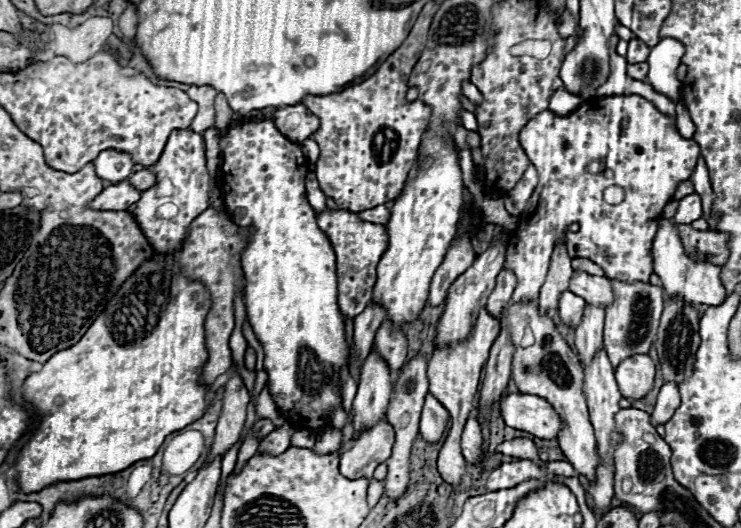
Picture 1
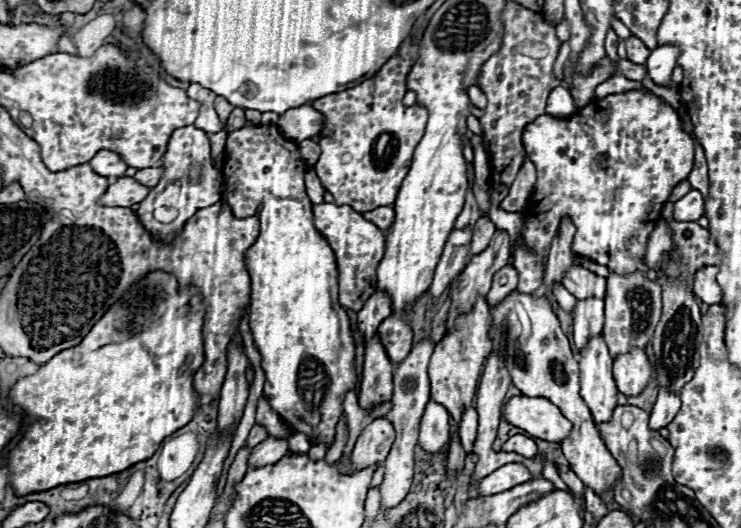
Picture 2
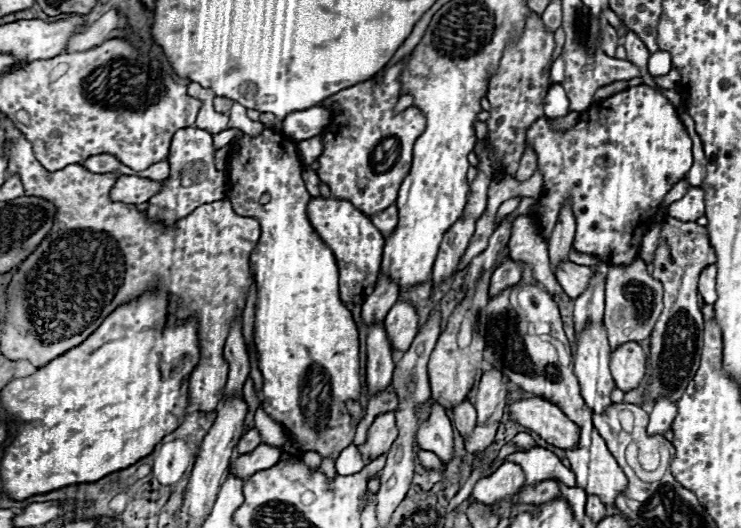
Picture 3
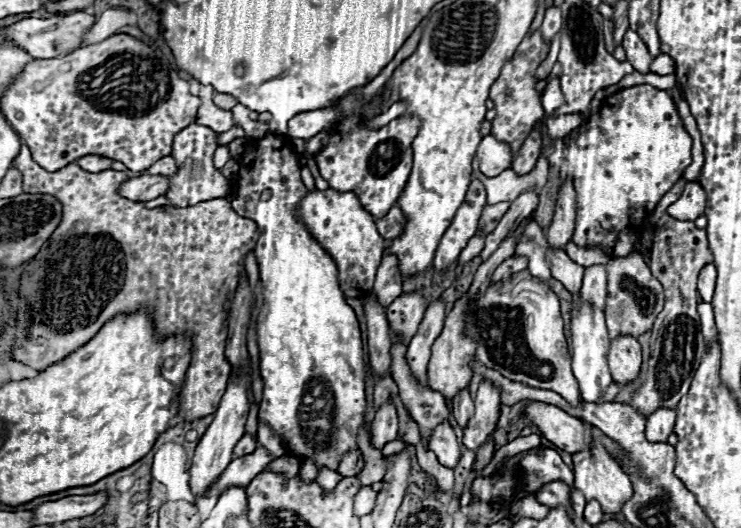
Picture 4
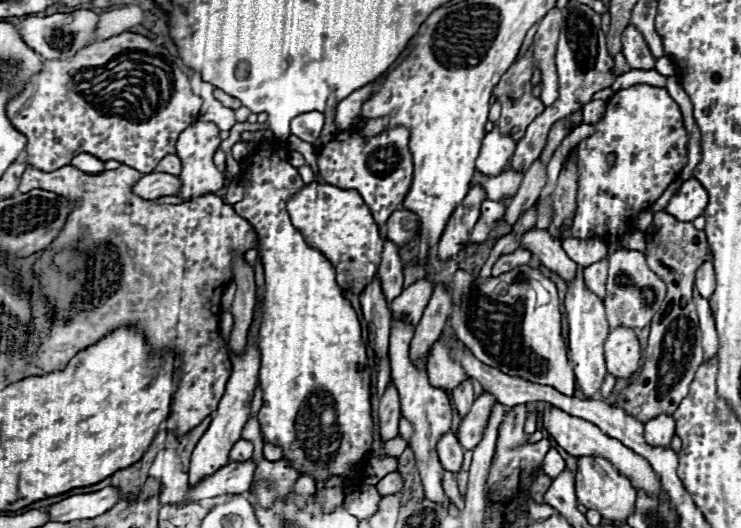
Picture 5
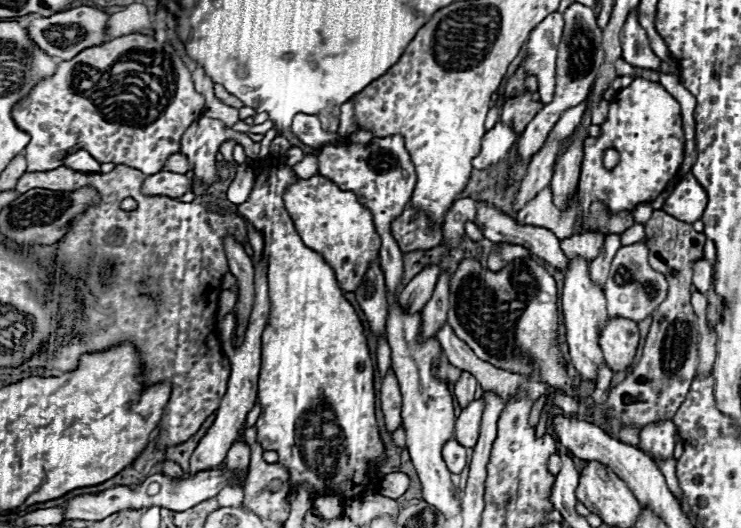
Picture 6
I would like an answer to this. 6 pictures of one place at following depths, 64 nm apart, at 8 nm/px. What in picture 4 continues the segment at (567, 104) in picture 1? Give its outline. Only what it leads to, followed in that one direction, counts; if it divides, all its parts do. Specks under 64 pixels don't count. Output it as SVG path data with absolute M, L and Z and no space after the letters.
M548 80L542 92L542 106L546 114L554 114L560 106L564 106L564 94L560 90L560 80Z

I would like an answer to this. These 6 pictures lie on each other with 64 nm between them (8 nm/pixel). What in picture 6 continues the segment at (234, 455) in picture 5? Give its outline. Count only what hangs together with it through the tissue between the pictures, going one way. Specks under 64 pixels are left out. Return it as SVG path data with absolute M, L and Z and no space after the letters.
M234 442L234 446L228 450L226 466L230 470L246 470L250 462L250 446L246 442Z

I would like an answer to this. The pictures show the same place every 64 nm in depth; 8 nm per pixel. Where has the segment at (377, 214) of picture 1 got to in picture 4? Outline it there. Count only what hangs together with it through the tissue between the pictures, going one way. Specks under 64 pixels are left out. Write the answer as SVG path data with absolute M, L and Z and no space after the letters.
M392 206L384 218L376 220L376 226L378 226L378 232L386 240L392 240L392 238L400 236L400 230L404 228L404 214L400 214L398 206Z

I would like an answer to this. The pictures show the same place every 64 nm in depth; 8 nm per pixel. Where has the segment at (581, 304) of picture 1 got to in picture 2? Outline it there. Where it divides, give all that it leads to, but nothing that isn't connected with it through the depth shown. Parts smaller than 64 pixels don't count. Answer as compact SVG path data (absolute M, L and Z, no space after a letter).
M556 286L554 298L556 298L556 302L560 304L560 308L562 308L564 312L568 312L568 314L572 314L574 308L576 308L576 304L578 304L578 298L574 298L564 286Z

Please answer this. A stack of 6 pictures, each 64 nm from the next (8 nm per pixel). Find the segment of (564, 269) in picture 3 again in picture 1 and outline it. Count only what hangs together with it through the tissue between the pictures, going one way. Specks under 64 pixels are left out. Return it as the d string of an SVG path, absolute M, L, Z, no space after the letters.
M574 272L570 290L576 296L582 296L588 304L596 304L596 306L604 306L604 308L616 300L612 282L606 276L590 276L590 274Z

